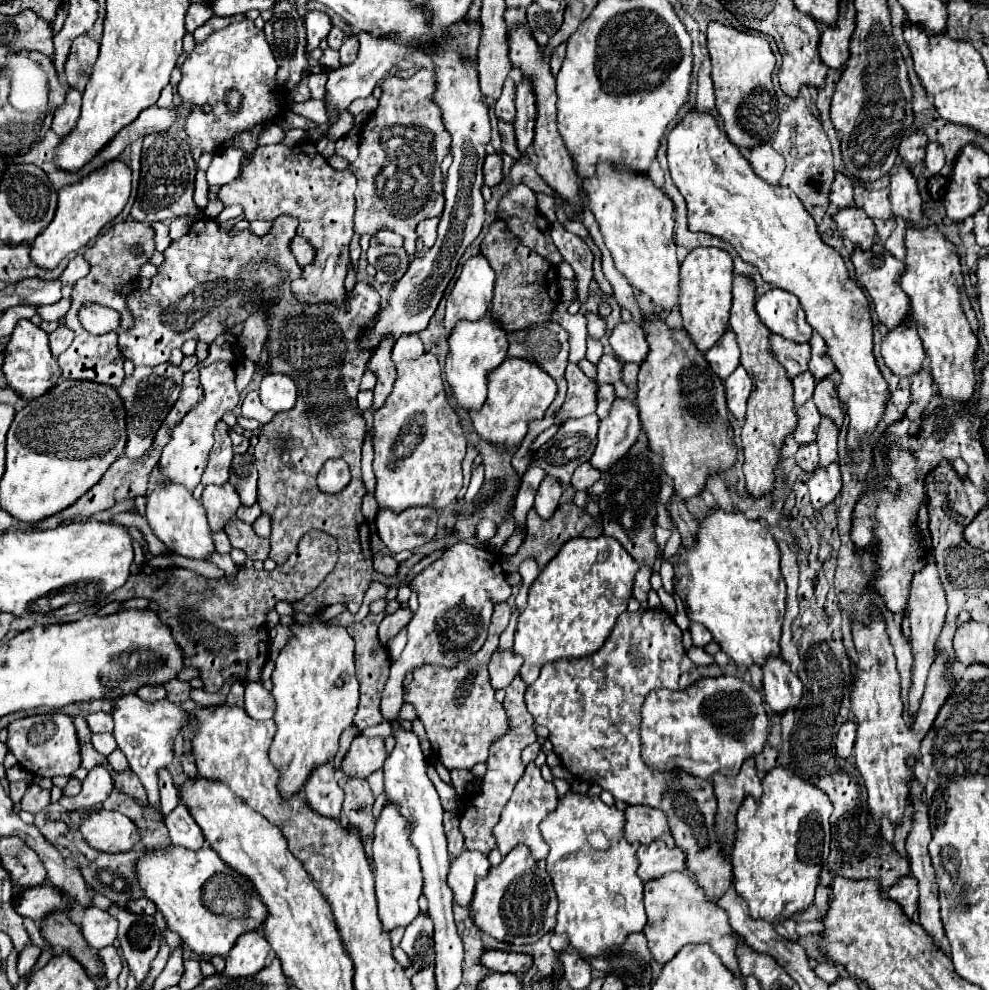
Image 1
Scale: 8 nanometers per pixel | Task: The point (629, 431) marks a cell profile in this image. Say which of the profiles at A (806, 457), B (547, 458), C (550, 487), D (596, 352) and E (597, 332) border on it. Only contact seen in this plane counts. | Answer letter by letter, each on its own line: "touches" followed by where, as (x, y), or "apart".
A: apart
B: touches (597, 440)
C: apart
D: apart
E: apart

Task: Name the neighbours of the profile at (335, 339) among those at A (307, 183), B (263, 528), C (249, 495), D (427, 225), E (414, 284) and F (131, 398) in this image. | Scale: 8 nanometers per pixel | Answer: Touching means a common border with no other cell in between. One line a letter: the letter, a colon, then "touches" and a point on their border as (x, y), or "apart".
A: touches (311, 301)
B: touches (270, 522)
C: touches (257, 478)
D: apart
E: touches (368, 332)
F: touches (153, 365)

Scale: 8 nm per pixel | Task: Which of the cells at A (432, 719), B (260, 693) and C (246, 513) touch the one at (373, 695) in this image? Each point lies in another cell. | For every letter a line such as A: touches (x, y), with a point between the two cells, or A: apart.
A: apart
B: apart
C: apart

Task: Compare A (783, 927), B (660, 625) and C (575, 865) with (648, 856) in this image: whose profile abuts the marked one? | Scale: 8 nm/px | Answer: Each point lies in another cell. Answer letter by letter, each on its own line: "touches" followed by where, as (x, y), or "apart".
A: apart
B: touches (685, 855)
C: touches (638, 865)

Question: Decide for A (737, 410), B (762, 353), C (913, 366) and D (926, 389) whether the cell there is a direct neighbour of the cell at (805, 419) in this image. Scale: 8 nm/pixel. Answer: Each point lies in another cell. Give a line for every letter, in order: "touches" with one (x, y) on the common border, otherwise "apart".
A: apart
B: touches (797, 420)
C: apart
D: apart

